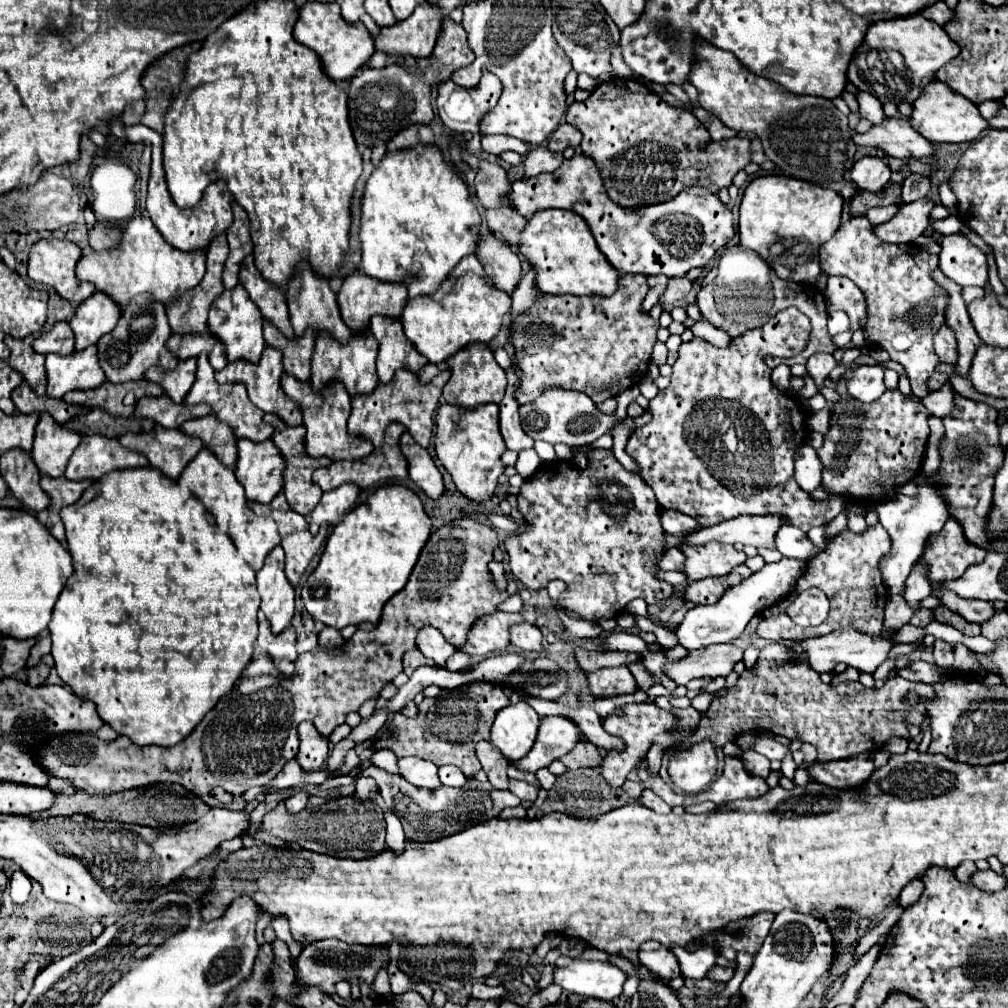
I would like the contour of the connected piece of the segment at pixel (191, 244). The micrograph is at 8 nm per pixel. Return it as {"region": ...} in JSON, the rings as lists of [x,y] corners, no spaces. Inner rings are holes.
{"region":[[[142,124],[125,126],[125,133],[130,142],[145,140],[147,144],[153,145],[153,163],[151,163],[151,177],[149,177],[149,195],[147,195],[147,213],[153,225],[159,229],[163,239],[183,251],[183,253],[199,253],[209,247],[209,243],[219,237],[221,233],[227,233],[227,229],[233,223],[233,211],[231,211],[231,195],[223,181],[217,181],[215,185],[207,187],[207,193],[203,195],[203,201],[195,209],[179,209],[173,201],[171,195],[167,193],[165,185],[165,172],[163,169],[163,139],[162,135],[149,129]]]}

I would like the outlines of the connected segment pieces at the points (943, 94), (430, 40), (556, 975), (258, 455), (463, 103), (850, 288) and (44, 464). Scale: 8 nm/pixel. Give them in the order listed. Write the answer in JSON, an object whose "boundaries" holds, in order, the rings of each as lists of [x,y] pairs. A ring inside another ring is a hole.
{"boundaries":[[[[933,81],[927,89],[923,89],[923,95],[913,103],[911,123],[915,123],[915,129],[919,129],[923,137],[935,143],[971,143],[979,139],[981,131],[987,127],[987,121],[979,115],[977,105],[959,97],[959,93],[941,81]]],[[[419,5],[415,13],[397,25],[383,27],[375,37],[375,51],[389,57],[429,57],[441,31],[441,13],[435,5]]],[[[561,955],[555,961],[553,971],[553,983],[565,991],[603,1001],[621,997],[625,979],[625,973],[621,973],[621,969],[615,969],[615,965],[607,965],[605,961],[573,959],[569,955]]],[[[271,439],[263,443],[237,441],[237,451],[239,451],[239,459],[235,465],[235,475],[239,483],[245,487],[245,497],[257,503],[271,503],[271,499],[281,491],[281,475],[285,469],[283,457],[279,457],[279,451],[271,443]]],[[[495,75],[491,77],[491,85],[481,83],[473,89],[459,87],[451,79],[447,79],[439,85],[437,111],[439,111],[441,121],[453,133],[467,133],[469,131],[475,135],[479,131],[479,123],[483,119],[483,113],[493,109],[497,95],[501,95],[501,83]],[[453,97],[457,97],[457,103],[449,103],[449,99],[453,99]]],[[[829,277],[825,297],[829,307],[845,311],[851,319],[851,331],[863,329],[865,325],[865,297],[861,289],[847,277]]],[[[43,413],[35,429],[35,445],[31,449],[31,457],[39,473],[61,477],[79,443],[79,433],[63,429],[59,423],[55,423],[55,419],[51,419],[49,413]]]]}

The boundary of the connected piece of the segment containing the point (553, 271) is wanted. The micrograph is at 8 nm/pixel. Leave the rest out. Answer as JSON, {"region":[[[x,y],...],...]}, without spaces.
{"region":[[[547,209],[535,213],[521,231],[521,251],[539,273],[539,289],[547,295],[611,295],[619,287],[621,273],[603,257],[583,217],[571,211]]]}

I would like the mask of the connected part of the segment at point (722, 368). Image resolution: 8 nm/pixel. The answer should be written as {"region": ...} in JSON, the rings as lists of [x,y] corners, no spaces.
{"region":[[[785,309],[771,317],[763,327],[733,337],[727,347],[715,347],[697,337],[689,343],[681,343],[669,387],[649,401],[649,411],[653,413],[651,423],[635,429],[625,447],[639,463],[645,483],[655,491],[663,509],[675,509],[697,517],[703,527],[739,515],[781,513],[787,519],[787,525],[807,531],[823,521],[831,521],[847,507],[847,501],[841,495],[831,495],[821,501],[813,499],[799,489],[793,479],[793,457],[807,439],[807,413],[803,411],[803,405],[797,403],[795,395],[783,393],[773,383],[771,369],[765,365],[765,355],[781,358],[798,355],[805,349],[810,333],[809,319],[799,313],[799,309]]]}

